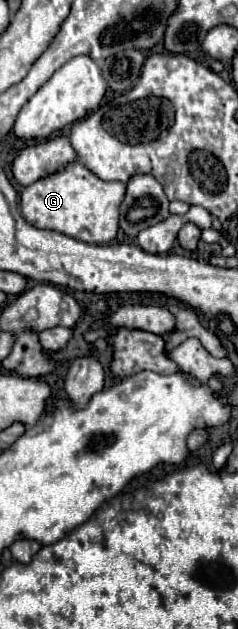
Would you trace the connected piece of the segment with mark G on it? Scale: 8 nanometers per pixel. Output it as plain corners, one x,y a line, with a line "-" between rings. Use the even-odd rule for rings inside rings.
81,163
67,165
61,173
21,191
21,213
25,221
39,229
53,229
85,243
109,243
119,231
119,205
125,197
125,183
103,181

